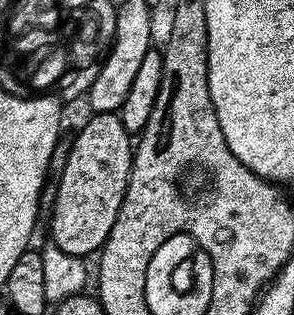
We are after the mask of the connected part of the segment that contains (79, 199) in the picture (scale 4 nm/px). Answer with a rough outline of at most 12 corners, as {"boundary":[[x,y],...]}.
{"boundary":[[117,113],[69,143],[51,243],[100,252],[133,168]]}

